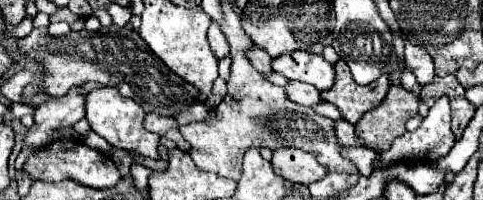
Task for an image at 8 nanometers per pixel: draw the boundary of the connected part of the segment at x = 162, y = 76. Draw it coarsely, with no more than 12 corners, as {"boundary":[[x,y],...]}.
{"boundary":[[129,26],[33,28],[17,44],[65,96],[99,82],[145,112],[205,120],[207,102]]}

